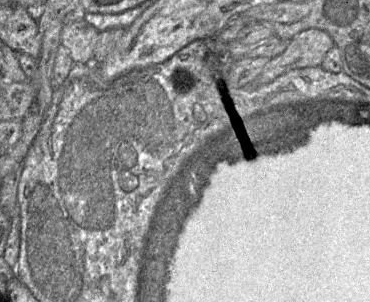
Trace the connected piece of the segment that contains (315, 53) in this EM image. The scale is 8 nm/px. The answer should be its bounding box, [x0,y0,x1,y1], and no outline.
[253,29,334,85]

